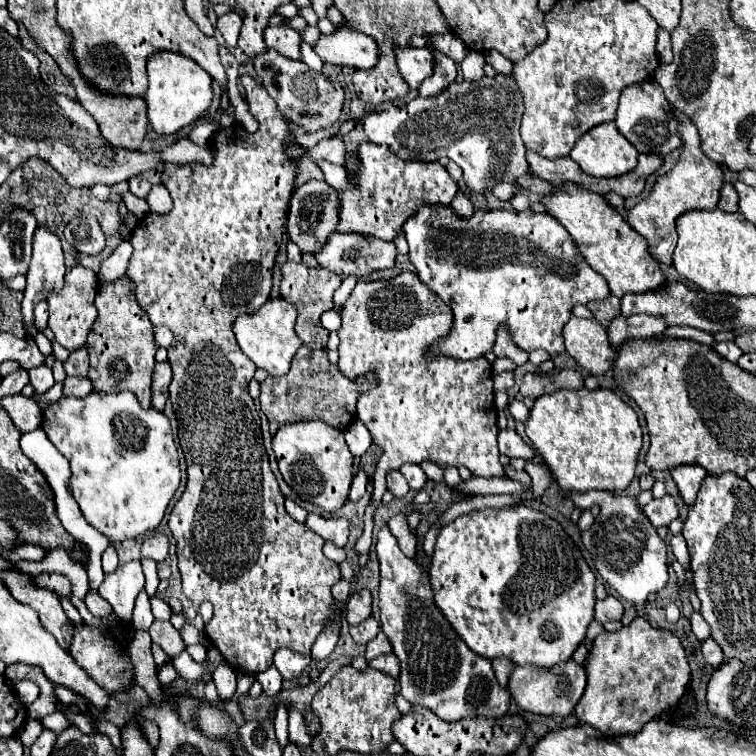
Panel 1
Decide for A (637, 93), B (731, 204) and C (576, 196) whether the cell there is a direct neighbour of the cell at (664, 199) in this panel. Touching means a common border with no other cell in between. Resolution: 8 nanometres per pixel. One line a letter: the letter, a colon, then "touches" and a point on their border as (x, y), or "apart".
A: touches (677, 127)
B: touches (719, 195)
C: touches (644, 239)

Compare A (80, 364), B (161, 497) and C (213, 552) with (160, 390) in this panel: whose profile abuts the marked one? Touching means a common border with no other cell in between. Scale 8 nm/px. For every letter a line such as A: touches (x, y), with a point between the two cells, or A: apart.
A: apart
B: touches (156, 408)
C: touches (170, 380)

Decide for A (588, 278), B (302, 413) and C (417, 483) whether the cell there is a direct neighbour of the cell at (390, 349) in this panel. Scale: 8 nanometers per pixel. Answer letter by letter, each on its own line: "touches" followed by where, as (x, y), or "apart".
A: touches (448, 332)
B: touches (356, 380)
C: touches (410, 463)

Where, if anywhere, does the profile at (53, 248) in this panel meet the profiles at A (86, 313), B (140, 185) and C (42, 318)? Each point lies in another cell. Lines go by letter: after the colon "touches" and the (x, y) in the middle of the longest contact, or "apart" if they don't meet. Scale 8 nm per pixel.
A: touches (60, 288)
B: apart
C: touches (33, 314)

